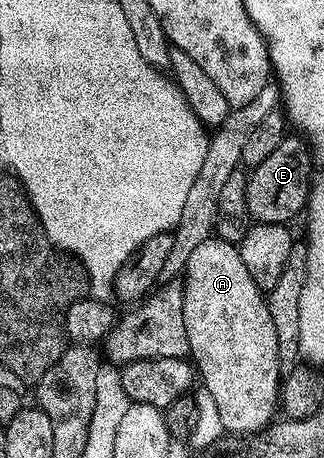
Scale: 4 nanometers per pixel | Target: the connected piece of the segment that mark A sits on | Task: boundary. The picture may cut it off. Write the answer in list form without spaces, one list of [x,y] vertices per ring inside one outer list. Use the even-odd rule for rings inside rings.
[[[218,236],[197,244],[181,275],[181,285],[185,336],[189,336],[189,358],[202,389],[207,390],[217,404],[220,427],[224,431],[233,430],[243,434],[249,430],[262,430],[276,417],[279,406],[281,367],[277,356],[277,334],[273,329],[273,316],[269,316],[264,291],[253,284],[253,276],[249,276],[245,269],[245,260],[241,260],[238,245]]]

